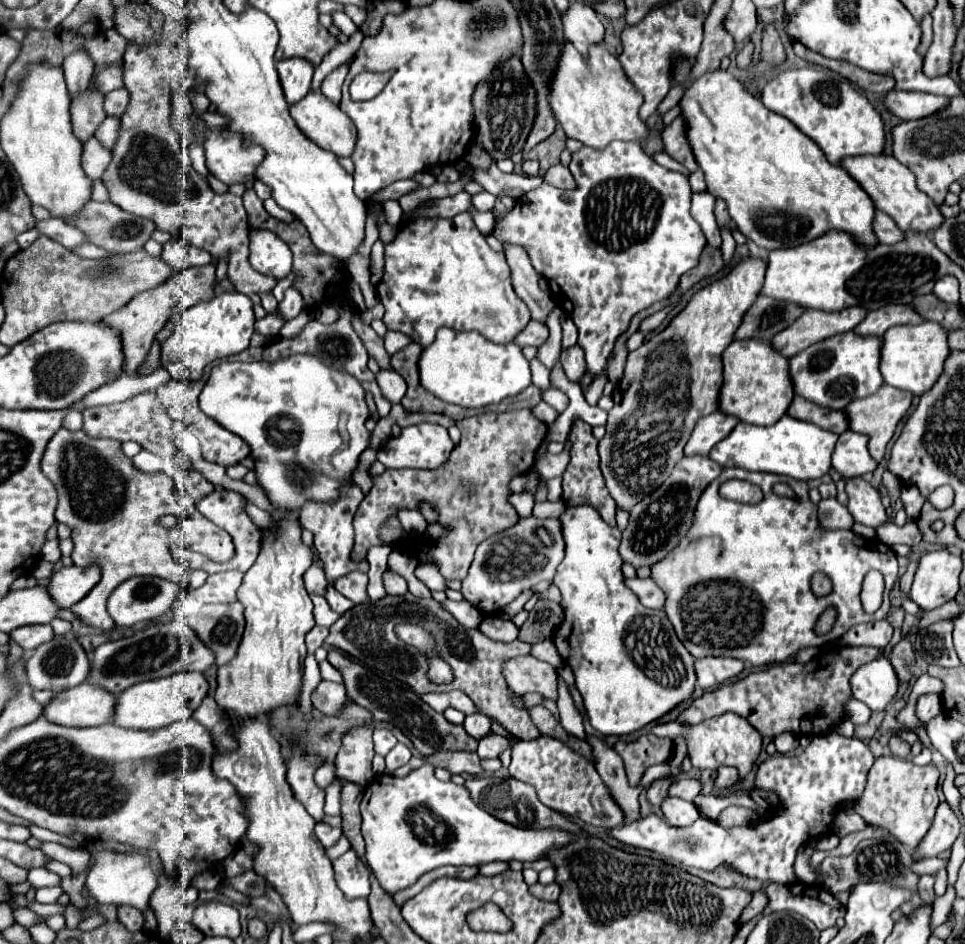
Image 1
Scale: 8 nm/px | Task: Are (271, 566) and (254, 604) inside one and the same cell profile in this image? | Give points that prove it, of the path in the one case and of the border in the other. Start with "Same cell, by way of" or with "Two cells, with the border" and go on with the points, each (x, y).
Same cell, by way of (248, 594)

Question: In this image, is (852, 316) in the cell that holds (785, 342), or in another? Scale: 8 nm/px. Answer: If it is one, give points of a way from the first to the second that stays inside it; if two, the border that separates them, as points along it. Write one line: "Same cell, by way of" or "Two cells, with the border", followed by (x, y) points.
Same cell, by way of (783, 338), (852, 322)

